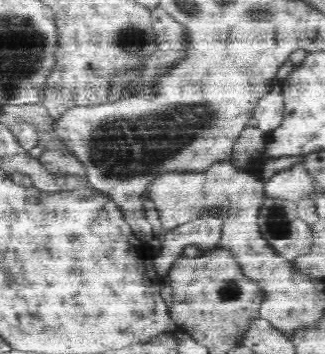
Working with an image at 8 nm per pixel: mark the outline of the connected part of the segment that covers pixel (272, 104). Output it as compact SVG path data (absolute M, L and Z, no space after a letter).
M273 87L257 103L259 105L253 110L253 117L258 121L256 131L268 135L281 125L285 117L281 87Z

